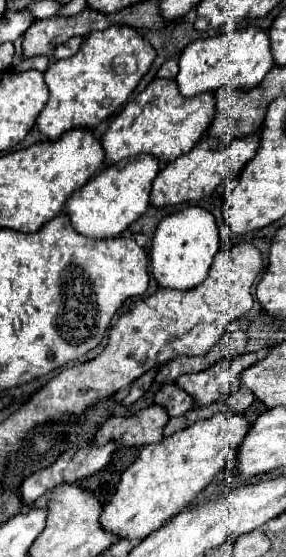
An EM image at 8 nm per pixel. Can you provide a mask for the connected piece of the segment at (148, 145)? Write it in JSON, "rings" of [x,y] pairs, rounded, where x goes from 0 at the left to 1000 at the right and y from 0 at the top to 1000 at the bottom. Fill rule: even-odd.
{"rings":[[[535,144],[465,183],[451,183],[409,205],[409,212],[381,223],[374,237],[353,244],[353,262],[367,273],[367,298],[388,298],[430,284],[479,280],[479,276],[528,276],[563,291],[605,291],[689,259],[689,251],[717,241],[731,226],[731,212],[745,212],[745,169],[738,165],[696,169],[675,176],[633,176],[612,144]]]}

